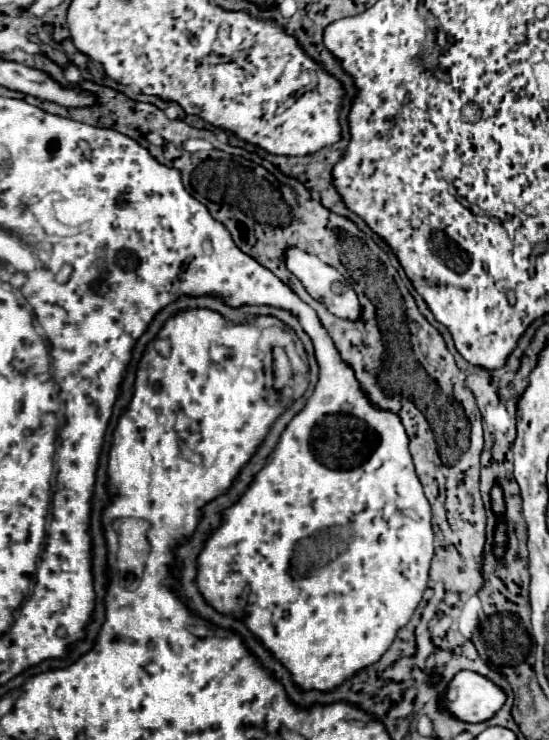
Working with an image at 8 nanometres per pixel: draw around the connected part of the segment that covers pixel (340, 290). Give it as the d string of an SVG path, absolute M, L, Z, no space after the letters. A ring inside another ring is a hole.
M290 247L286 251L286 265L288 269L302 281L302 285L306 287L306 291L316 299L316 301L322 301L326 305L326 309L330 309L330 313L334 313L336 317L340 319L350 319L350 321L358 321L360 315L362 315L362 307L360 307L360 301L358 301L358 295L356 291L352 289L352 285L330 265L322 263L318 257L306 253L306 251L300 251L298 247Z

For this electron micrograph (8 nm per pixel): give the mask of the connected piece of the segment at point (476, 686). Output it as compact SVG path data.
M460 671L444 695L444 705L450 713L468 723L488 721L500 711L504 701L506 693L476 671Z

